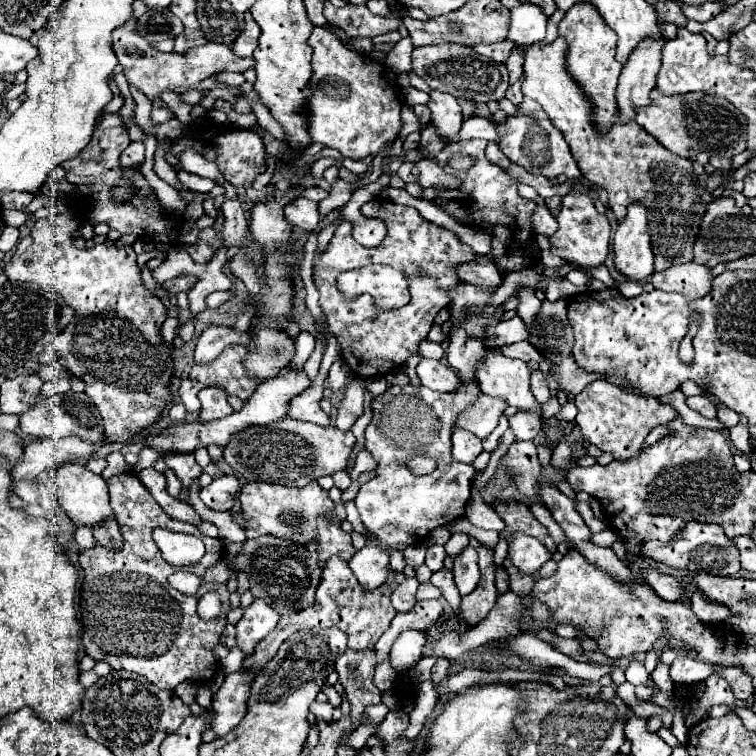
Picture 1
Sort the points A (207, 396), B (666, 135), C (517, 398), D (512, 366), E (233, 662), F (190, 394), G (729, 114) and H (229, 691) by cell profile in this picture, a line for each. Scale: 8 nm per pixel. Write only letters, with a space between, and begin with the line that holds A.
A
B G
C D
E
F
H

